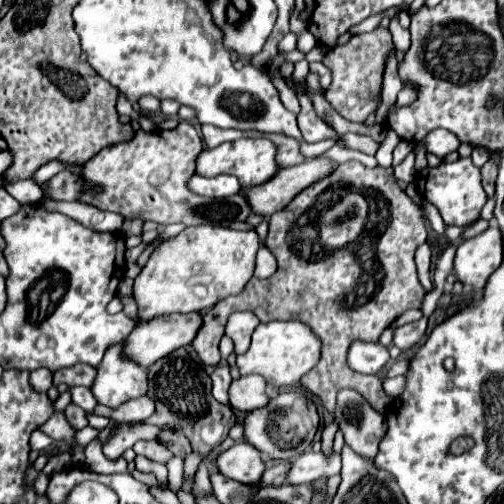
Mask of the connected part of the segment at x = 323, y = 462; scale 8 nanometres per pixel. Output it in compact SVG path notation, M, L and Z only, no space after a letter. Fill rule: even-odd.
M305 452L301 458L293 462L287 480L291 484L311 484L319 478L331 478L341 472L341 456L331 452L329 456L323 452Z

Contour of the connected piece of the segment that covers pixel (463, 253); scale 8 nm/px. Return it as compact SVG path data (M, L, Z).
M489 226L485 232L465 240L457 248L453 270L461 284L469 284L475 290L483 290L491 272L499 268L501 260L501 230L497 226Z

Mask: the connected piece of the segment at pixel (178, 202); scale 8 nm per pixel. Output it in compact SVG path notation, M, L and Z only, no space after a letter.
M181 120L175 130L137 130L135 136L127 142L119 142L113 146L103 148L97 156L93 156L83 167L83 186L85 190L79 196L79 202L91 204L99 210L109 210L115 214L121 214L125 220L127 218L141 218L141 220L151 220L157 222L159 226L167 226L173 222L181 222L185 226L201 226L201 224L211 224L211 226L231 226L233 222L243 222L251 212L249 204L245 204L245 196L227 196L223 200L211 200L205 196L199 196L189 190L187 182L195 174L195 158L197 152L201 152L203 142L195 128Z

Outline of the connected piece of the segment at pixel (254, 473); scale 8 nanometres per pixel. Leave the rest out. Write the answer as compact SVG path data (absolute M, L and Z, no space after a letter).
M247 442L233 444L229 450L221 452L215 460L215 466L225 478L243 484L257 484L265 470L261 454Z

